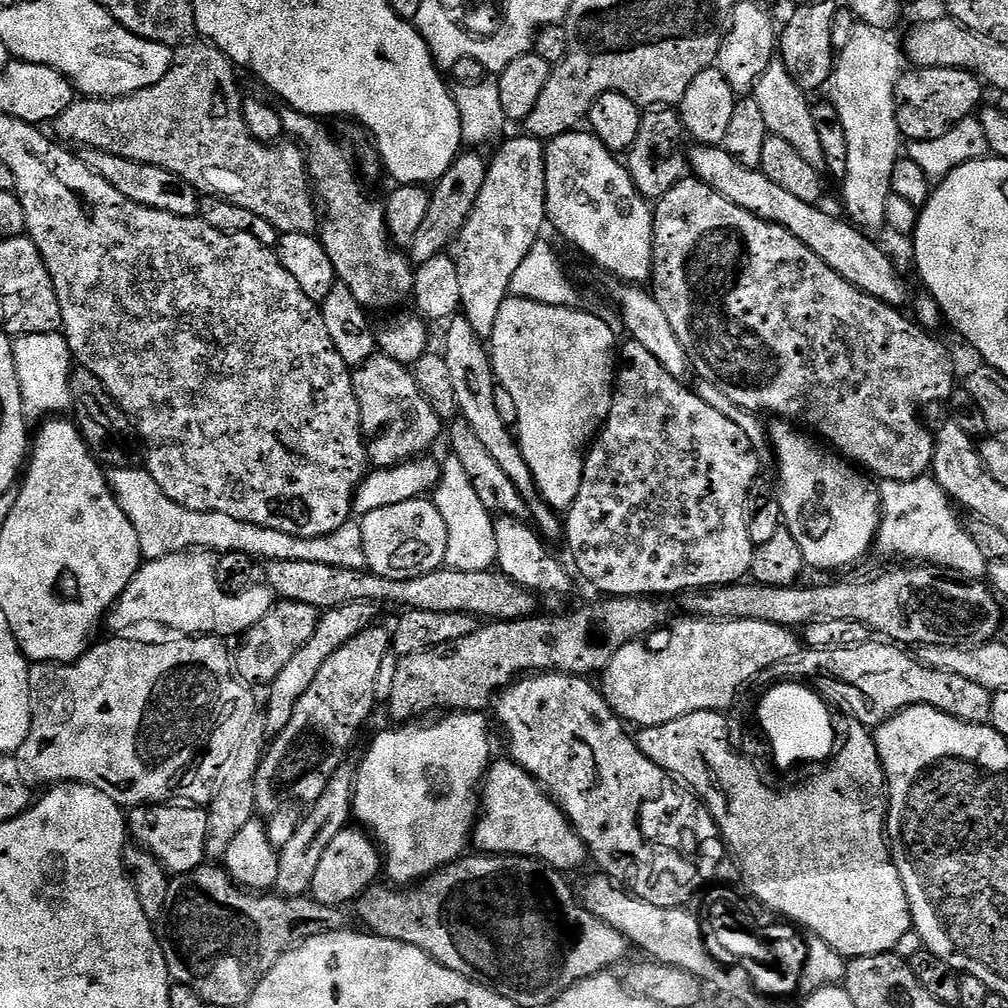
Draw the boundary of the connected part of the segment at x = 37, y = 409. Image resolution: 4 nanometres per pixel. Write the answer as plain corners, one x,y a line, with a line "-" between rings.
47,332
15,337
12,341
12,353
14,370
18,374
18,386
22,390
24,415
29,421
40,422
45,418
67,413
72,407
74,357
63,334

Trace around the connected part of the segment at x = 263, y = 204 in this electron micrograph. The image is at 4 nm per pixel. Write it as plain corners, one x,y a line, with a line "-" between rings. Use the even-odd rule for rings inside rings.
193,38
177,47
175,49
174,55
172,57
172,65
170,66
170,70
163,76
160,81
158,81
154,86
146,86
142,90
138,90
137,92
131,92
129,96
109,96
107,98
76,98
73,99
72,105
63,112
59,118
57,118
54,122
54,128
56,128
55,135
59,137
61,141
69,142
68,140
73,140
74,143
80,144
79,147
81,149
85,148
97,148
98,150
102,150
103,152
109,152
110,154
118,154
122,158
126,158
127,160
133,160
134,162
138,162
139,164
153,164
154,166
158,166
162,170
170,170
170,174
178,174
178,178
186,178
186,182
190,182
194,187
196,187
196,191
201,194
207,194
209,196
220,196
224,200
228,200
231,204
237,204
238,206
242,206
246,210
254,210
254,214
258,214
258,218
266,218
266,222
270,222
276,228
276,231
283,234
285,232
311,232
315,233
318,228
318,204
314,199
313,189
310,187
310,177
308,174
308,165
306,163
306,153
301,147
299,143
296,142
287,142
288,144
284,144
285,142
277,142
274,144
264,144
261,140
256,140
250,134
250,130
246,126
246,122
244,121
244,102
245,97
243,95
240,96
240,84
236,81
236,75
238,75
237,69
234,67
231,60
229,60
226,54
222,54
222,50
218,50
216,45
208,43
207,40
203,38

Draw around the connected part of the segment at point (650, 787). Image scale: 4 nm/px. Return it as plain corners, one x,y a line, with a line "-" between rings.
562,672
529,674
503,689
495,708
508,735
511,759
525,768
568,815
589,853
594,854
594,860
596,856
600,867
597,869
639,900
654,902
654,906
682,908
691,905
692,895
711,878
714,866
705,856
684,854
684,834
698,832
703,825
694,819
697,797
642,754
633,733
627,732
625,721
604,701
599,687
591,679

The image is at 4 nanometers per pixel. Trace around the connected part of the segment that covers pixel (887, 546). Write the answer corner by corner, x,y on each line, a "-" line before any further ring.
925,474
916,480
898,482
886,480
879,485
880,493
880,525
876,531
874,541
875,551
880,551
884,556
901,556
904,562
927,562
929,565
943,568
953,574
959,574
966,580
983,581
988,574
990,561
979,552
974,538
970,538
967,527
956,517
957,509
953,501
938,486
931,475

